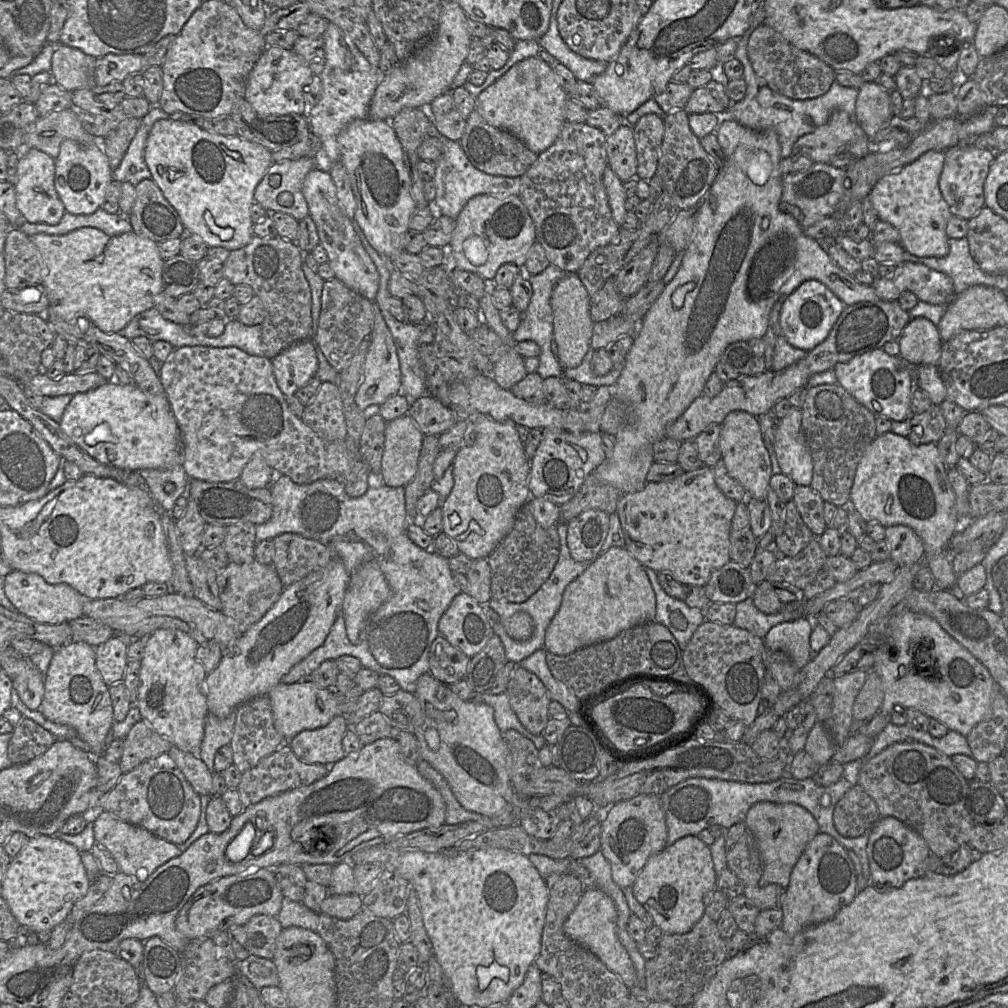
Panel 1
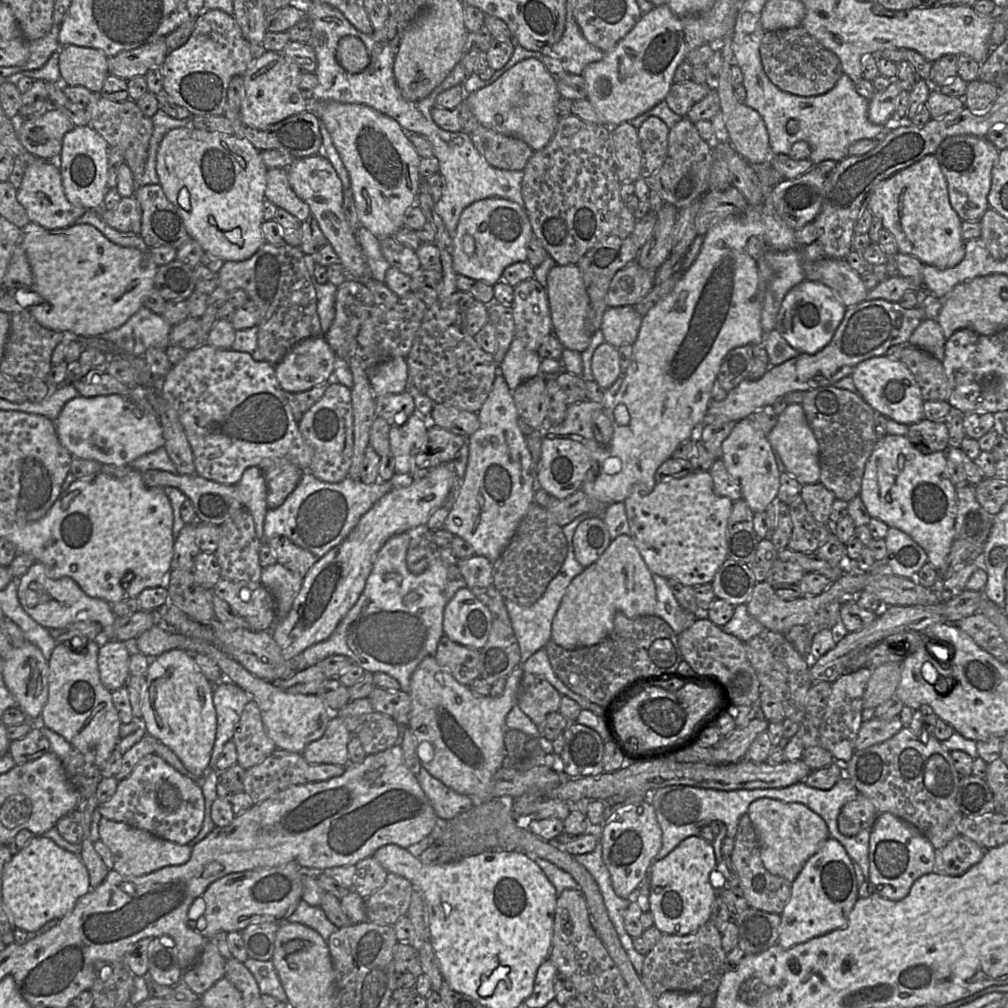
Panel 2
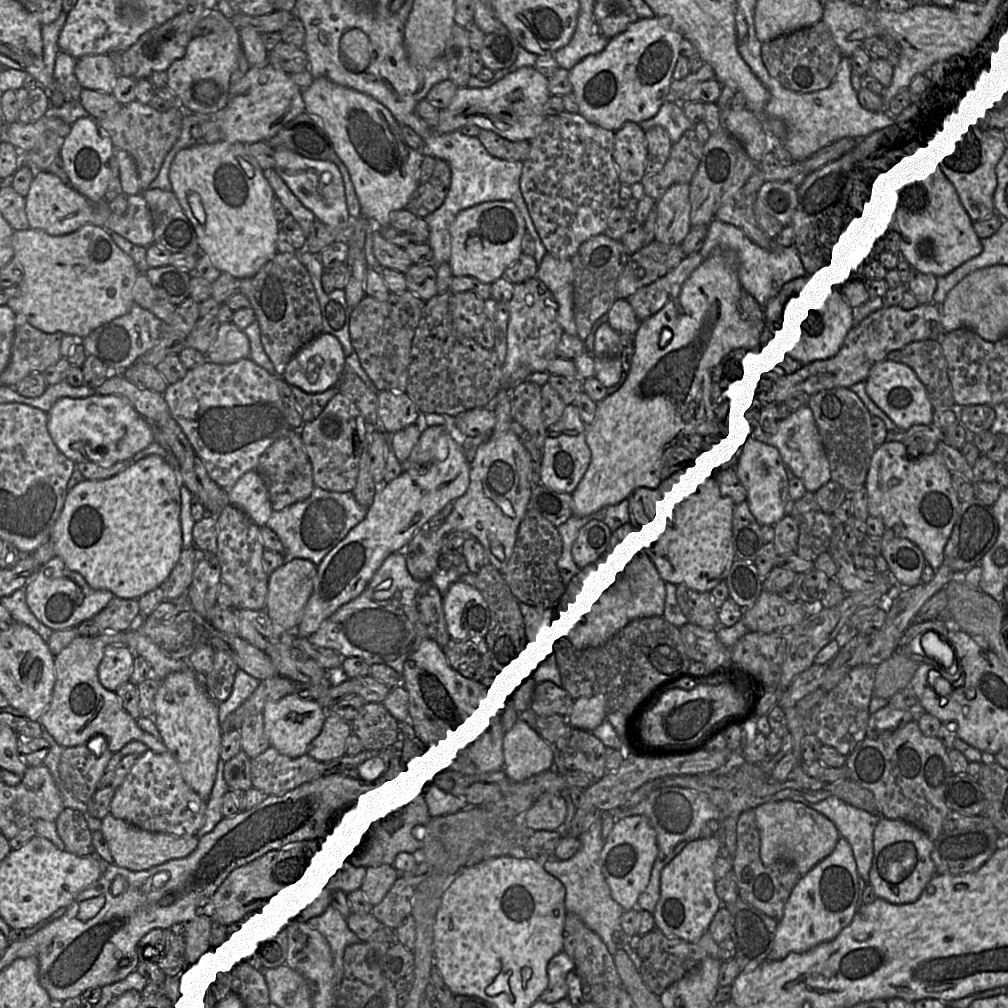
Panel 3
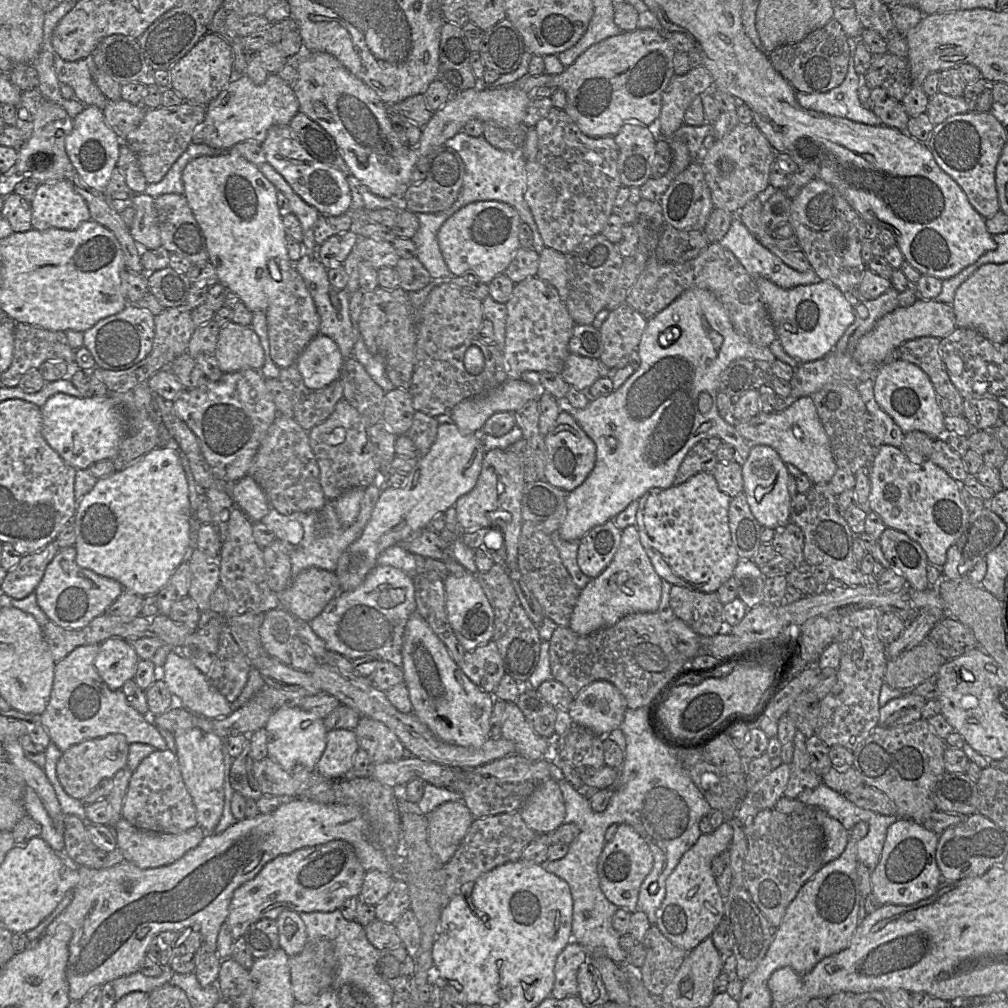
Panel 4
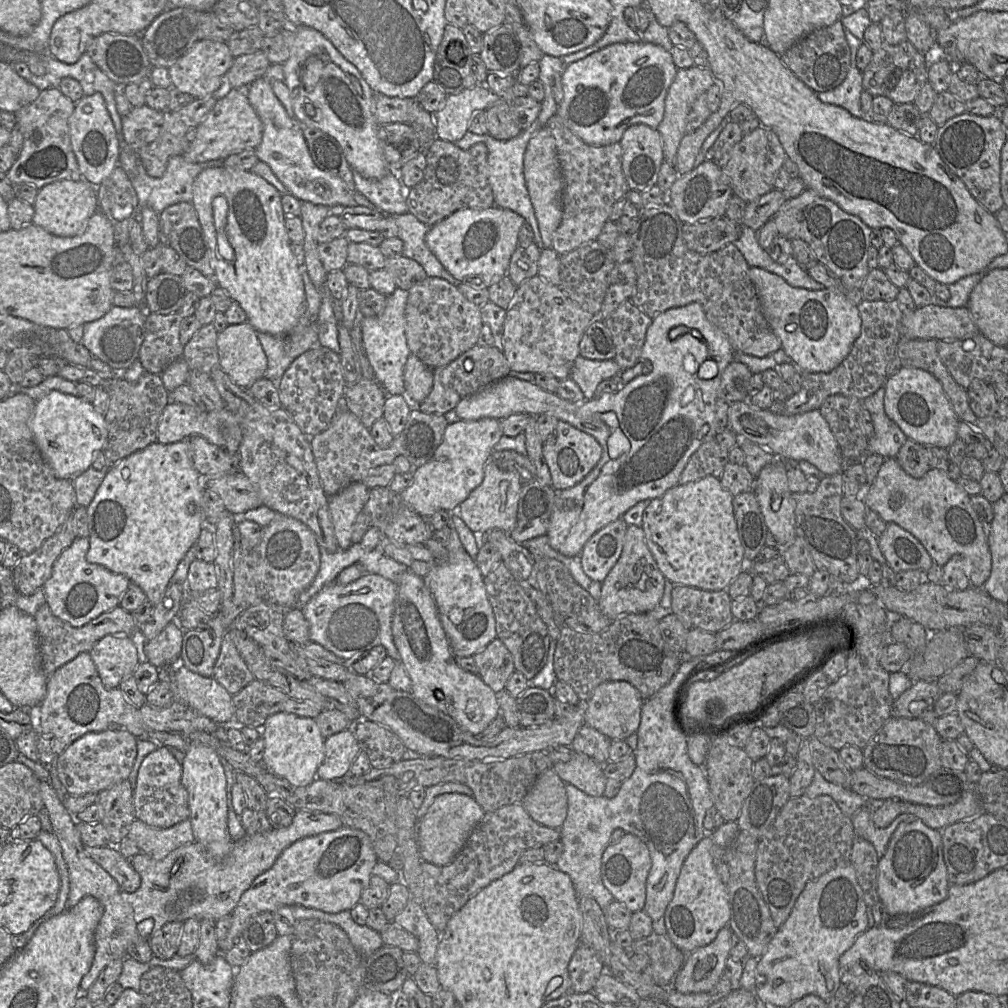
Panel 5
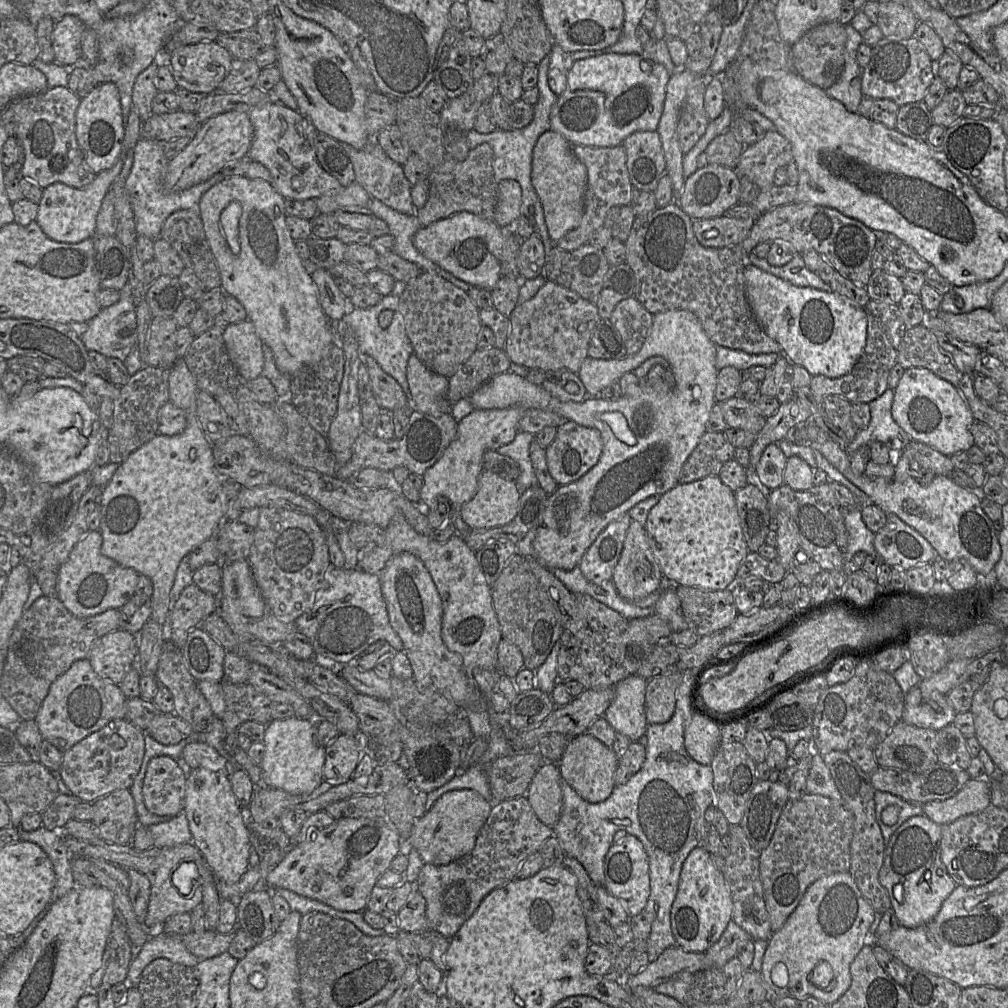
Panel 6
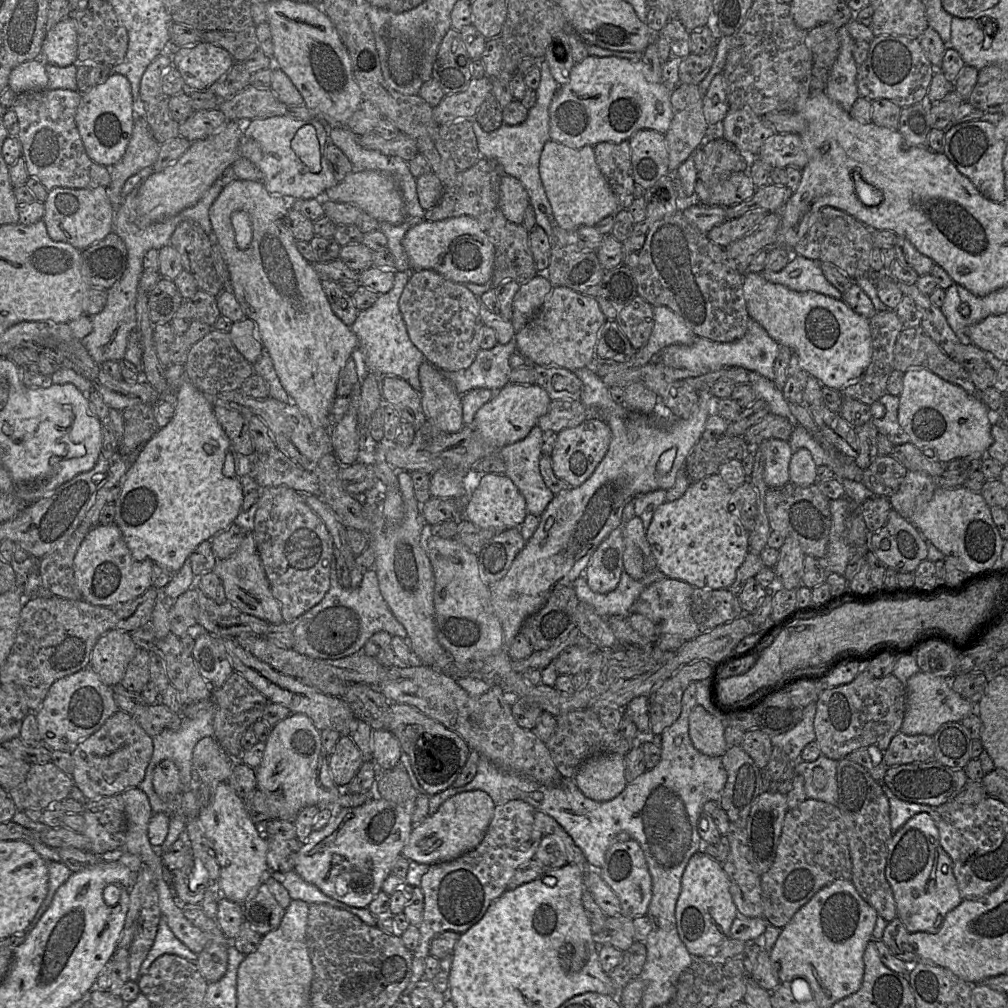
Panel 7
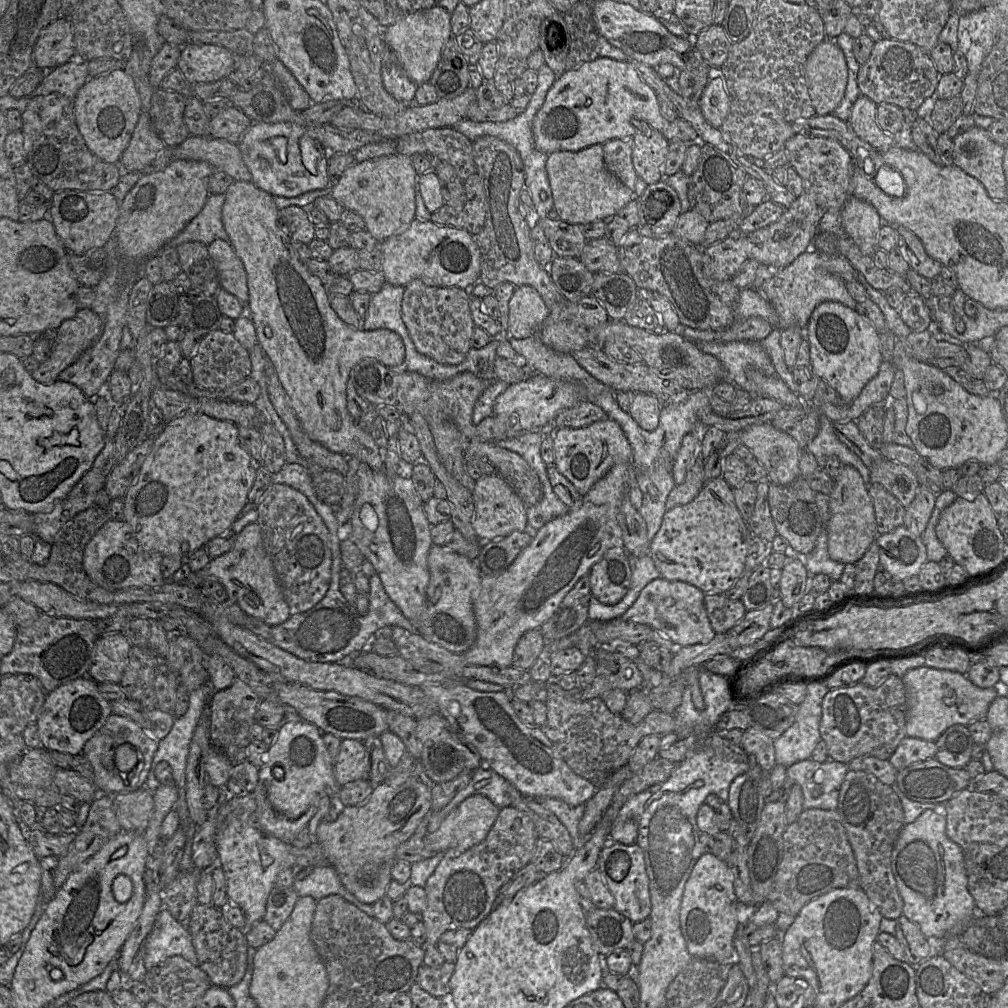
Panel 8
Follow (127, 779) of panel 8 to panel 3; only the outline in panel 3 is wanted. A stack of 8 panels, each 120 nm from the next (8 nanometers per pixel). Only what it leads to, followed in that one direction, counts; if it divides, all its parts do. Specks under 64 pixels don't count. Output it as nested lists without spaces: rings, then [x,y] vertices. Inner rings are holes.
[[[87,743],[64,748],[58,765],[65,788],[84,803],[87,803],[98,789],[98,783],[113,755],[106,748],[100,757],[93,756]]]

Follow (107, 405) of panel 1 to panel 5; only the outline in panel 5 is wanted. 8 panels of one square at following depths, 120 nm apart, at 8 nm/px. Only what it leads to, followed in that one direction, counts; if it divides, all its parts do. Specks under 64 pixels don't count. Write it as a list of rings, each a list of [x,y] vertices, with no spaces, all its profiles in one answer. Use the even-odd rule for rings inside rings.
[[[57,390],[51,391],[42,399],[36,401],[30,421],[30,429],[44,459],[51,467],[55,477],[59,479],[74,479],[77,475],[86,471],[92,465],[96,453],[104,450],[108,437],[105,416],[97,412],[91,402]]]

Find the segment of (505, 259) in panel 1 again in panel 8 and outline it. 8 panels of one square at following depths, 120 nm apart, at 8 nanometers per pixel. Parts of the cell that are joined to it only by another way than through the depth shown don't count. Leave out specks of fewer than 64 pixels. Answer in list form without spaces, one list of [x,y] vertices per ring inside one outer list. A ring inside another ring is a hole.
[[[415,218],[402,232],[382,243],[382,272],[387,283],[407,286],[412,280],[421,279],[430,286],[466,288],[480,282],[480,250],[475,236],[465,229]]]

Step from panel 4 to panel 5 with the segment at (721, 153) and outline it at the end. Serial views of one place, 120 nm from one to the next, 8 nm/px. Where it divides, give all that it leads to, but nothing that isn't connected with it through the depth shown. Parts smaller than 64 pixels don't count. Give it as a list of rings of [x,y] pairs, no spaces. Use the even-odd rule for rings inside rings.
[[[759,126],[744,135],[741,141],[733,147],[729,152],[727,163],[721,167],[721,170],[728,179],[733,195],[749,203],[774,188],[776,173],[783,167],[786,157],[788,156],[777,135],[772,130]]]

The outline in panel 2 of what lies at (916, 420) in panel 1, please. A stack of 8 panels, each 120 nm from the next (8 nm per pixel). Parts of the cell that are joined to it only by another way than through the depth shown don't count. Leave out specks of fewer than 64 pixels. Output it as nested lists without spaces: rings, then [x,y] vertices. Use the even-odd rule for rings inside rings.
[[[926,418],[908,427],[907,438],[922,454],[945,451],[948,446],[948,430],[944,423]]]

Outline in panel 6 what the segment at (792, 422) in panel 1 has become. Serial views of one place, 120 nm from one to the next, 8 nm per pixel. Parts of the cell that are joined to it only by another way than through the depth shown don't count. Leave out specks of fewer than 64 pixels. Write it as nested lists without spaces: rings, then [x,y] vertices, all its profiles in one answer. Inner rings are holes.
[[[735,396],[719,403],[728,427],[758,434],[766,423],[753,401]]]

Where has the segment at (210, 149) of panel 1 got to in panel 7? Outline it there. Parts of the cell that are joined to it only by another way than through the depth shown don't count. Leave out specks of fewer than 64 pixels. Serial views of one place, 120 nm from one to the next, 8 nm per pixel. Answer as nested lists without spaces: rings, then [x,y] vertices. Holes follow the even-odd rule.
[[[236,179],[223,187],[210,206],[209,219],[214,242],[221,247],[229,271],[231,290],[246,317],[255,322],[257,337],[268,350],[281,385],[314,426],[328,428],[339,372],[357,350],[358,338],[334,314],[313,264],[298,251],[288,217],[289,208],[290,200],[269,193],[262,181]],[[237,210],[246,211],[251,218],[252,240],[245,249],[238,248],[231,223],[231,215]]]

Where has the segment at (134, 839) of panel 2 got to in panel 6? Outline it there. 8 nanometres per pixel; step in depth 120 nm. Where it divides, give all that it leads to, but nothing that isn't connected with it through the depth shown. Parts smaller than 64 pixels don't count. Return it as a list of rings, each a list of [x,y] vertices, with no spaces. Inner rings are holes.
[[[184,812],[167,821],[150,825],[147,829],[153,838],[153,847],[170,848],[192,841],[189,823]]]

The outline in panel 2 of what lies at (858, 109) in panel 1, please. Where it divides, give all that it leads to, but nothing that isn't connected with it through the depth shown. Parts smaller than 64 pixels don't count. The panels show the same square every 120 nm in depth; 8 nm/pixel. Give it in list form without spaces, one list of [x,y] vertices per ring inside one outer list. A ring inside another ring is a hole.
[[[897,79],[884,91],[879,91],[869,100],[868,120],[876,125],[886,125],[895,120],[897,97],[903,90],[903,84]]]

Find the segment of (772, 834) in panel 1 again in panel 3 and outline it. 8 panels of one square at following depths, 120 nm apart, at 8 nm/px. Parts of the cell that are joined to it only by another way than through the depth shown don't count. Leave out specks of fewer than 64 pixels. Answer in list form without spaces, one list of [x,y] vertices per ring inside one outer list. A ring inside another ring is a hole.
[[[791,799],[768,802],[754,808],[760,833],[760,857],[764,865],[778,860],[792,862],[801,876],[830,855],[839,840],[840,833],[825,815]]]

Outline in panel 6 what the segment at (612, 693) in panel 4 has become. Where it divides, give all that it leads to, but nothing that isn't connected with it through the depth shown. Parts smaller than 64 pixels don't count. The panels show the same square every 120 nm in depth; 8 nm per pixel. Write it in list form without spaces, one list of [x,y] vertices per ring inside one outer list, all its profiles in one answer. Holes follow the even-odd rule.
[[[631,675],[614,687],[614,698],[603,717],[616,733],[637,741],[645,735],[648,721],[645,710],[647,680]]]

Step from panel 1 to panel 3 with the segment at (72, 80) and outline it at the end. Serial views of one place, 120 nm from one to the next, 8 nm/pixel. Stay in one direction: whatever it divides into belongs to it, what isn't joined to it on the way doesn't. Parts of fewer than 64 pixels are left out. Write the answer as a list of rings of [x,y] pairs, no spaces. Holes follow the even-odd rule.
[[[88,54],[77,59],[75,76],[83,88],[111,94],[118,74],[108,54]]]

